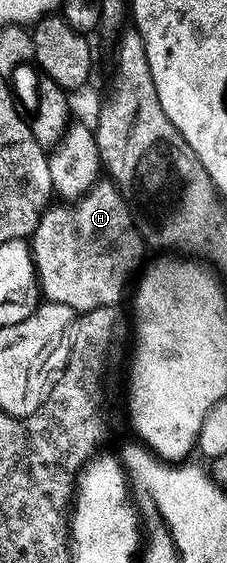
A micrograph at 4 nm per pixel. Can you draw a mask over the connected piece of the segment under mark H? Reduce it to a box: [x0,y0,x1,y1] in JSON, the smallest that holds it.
[30,180,144,312]

